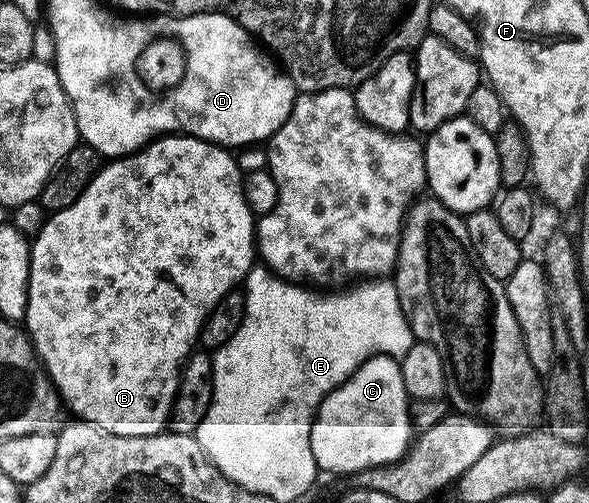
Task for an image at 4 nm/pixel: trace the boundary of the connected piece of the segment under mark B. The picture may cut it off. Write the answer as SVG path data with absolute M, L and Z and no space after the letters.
M161 135L155 138L147 147L141 148L135 153L129 153L128 156L119 159L109 160L101 168L100 172L97 173L95 179L81 191L80 198L74 204L51 214L31 242L32 258L30 259L30 275L28 276L28 306L26 307L24 321L26 322L26 332L32 342L32 348L36 350L36 355L40 359L40 364L44 366L44 371L47 373L48 378L56 386L56 392L59 393L60 400L66 406L67 412L69 409L70 412L76 413L72 415L75 415L79 420L89 421L106 431L110 431L114 435L122 435L123 437L155 437L157 433L165 432L172 415L172 400L176 397L176 386L180 379L182 366L189 360L190 354L197 344L200 329L204 326L204 320L208 318L210 311L214 311L214 307L227 293L233 292L239 286L236 285L239 281L241 284L247 278L254 262L257 260L258 246L254 240L256 226L257 222L254 220L254 214L250 211L250 207L244 198L242 170L237 165L235 156L227 148L211 141L201 141L198 137L187 135Z

